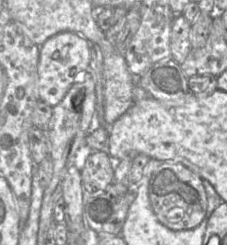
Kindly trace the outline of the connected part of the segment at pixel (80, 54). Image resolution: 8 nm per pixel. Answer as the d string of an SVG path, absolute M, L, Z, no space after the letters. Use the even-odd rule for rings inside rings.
M58 33L40 46L38 63L38 99L54 107L58 105L72 84L87 71L90 62L90 42L72 33Z

